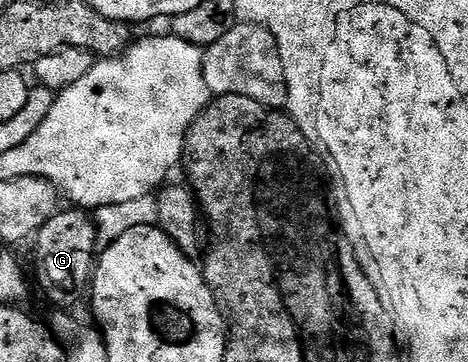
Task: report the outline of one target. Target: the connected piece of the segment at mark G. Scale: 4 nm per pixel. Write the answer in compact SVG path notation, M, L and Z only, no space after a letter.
M84 209L67 210L57 210L50 221L46 221L46 225L36 232L31 244L32 275L41 293L56 309L72 309L83 295L85 298L94 274L94 258L98 253L94 224L89 212Z

